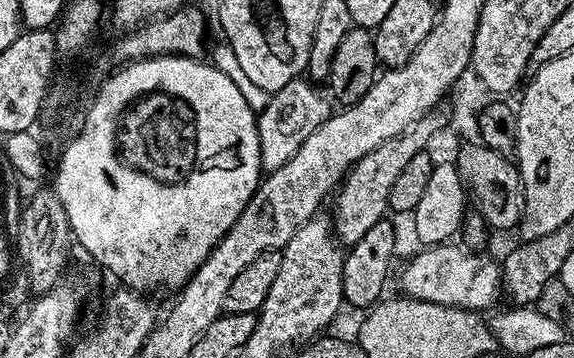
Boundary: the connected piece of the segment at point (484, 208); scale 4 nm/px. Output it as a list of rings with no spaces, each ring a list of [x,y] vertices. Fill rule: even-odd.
[[[481,142],[465,144],[455,157],[455,165],[459,176],[465,181],[466,191],[477,201],[476,213],[485,221],[486,227],[497,230],[509,230],[521,221],[523,209],[523,191],[521,176],[512,157],[505,157],[499,152],[482,145]],[[494,226],[494,227],[493,227]]]

